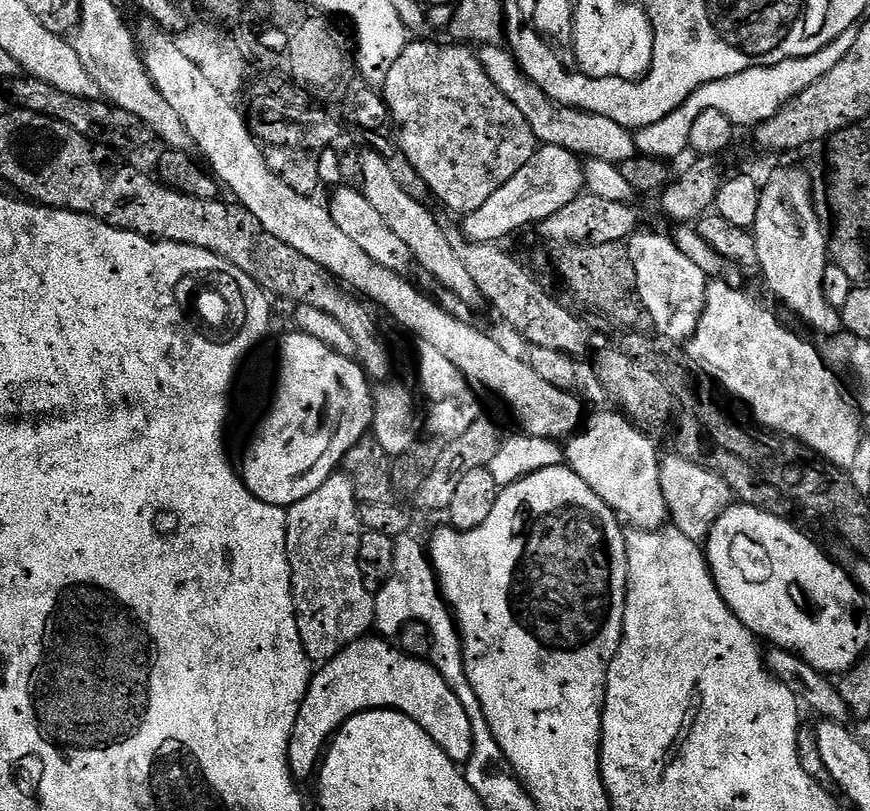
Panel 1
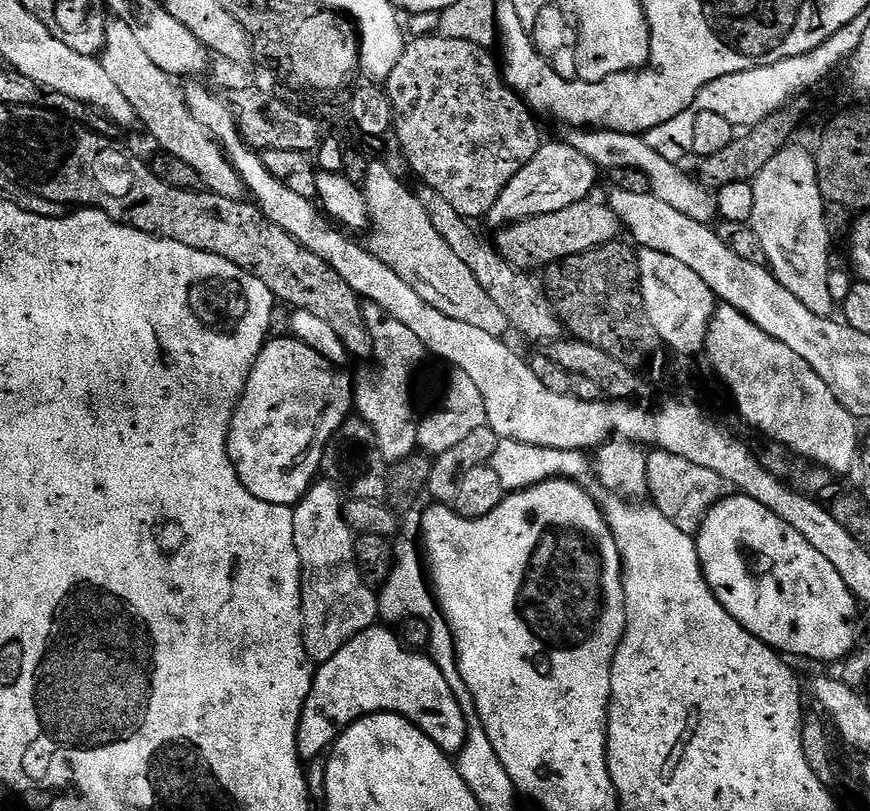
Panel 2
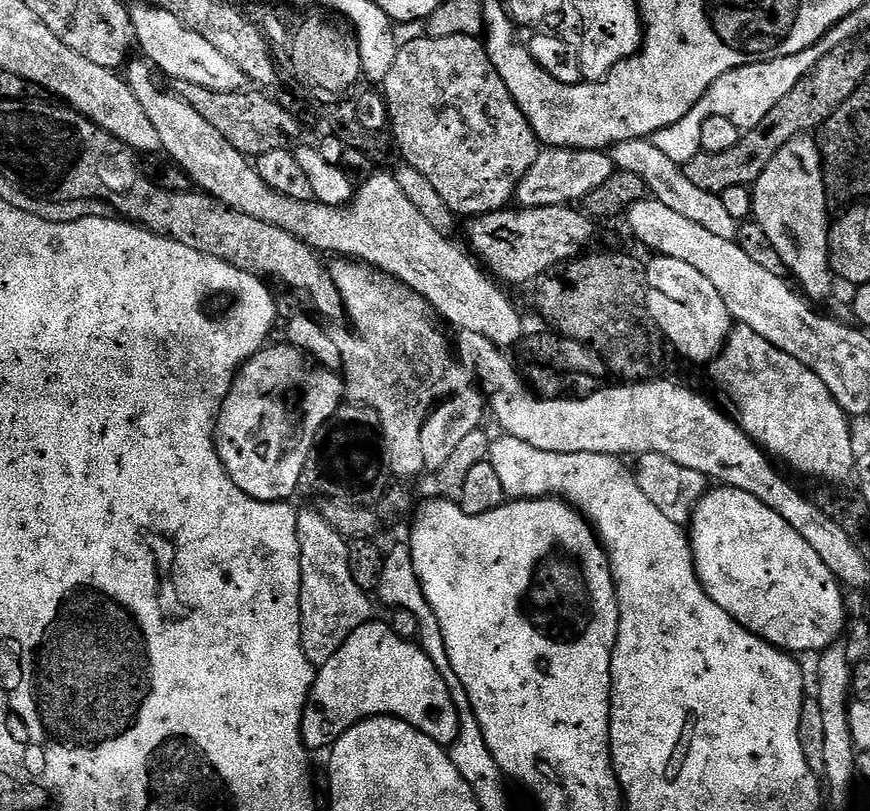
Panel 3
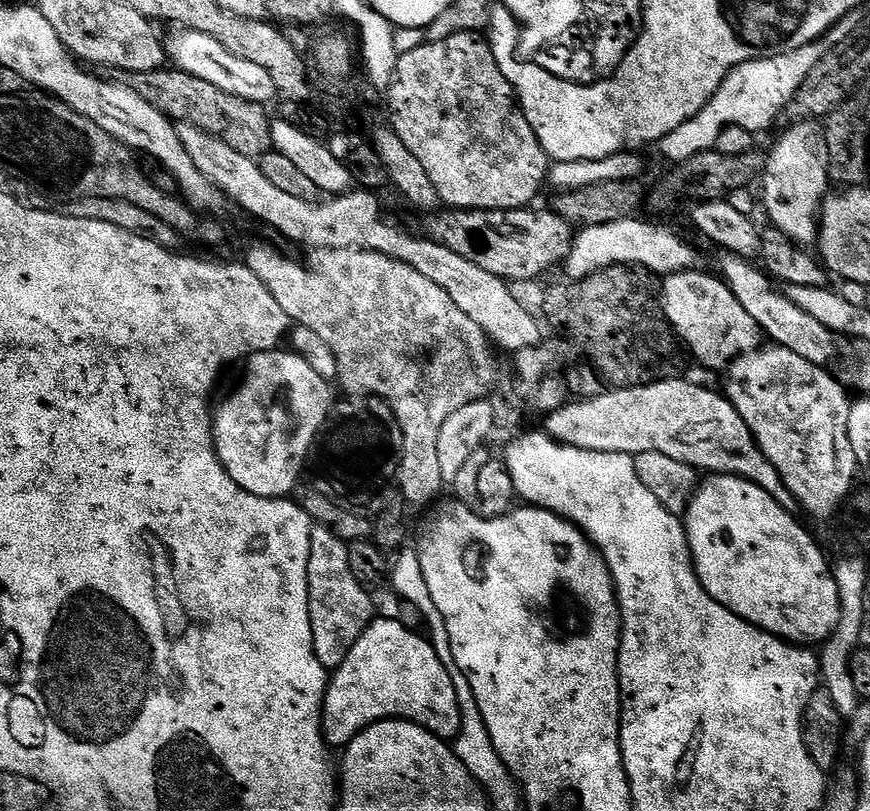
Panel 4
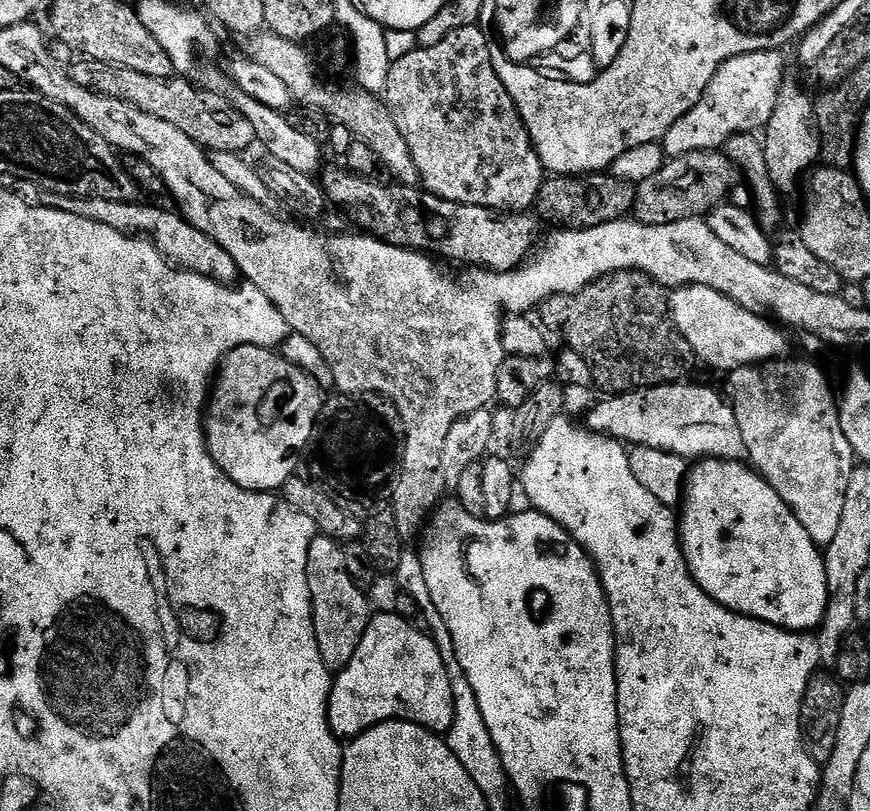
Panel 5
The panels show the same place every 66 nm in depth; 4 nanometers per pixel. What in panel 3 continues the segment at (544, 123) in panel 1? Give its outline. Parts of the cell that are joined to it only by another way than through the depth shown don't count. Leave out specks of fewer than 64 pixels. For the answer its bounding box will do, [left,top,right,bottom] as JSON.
[610,139,741,240]

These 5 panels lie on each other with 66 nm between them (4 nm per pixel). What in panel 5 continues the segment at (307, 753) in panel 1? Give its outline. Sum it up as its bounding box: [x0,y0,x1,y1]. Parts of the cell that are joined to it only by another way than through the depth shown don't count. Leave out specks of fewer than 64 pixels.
[328,612,456,738]

